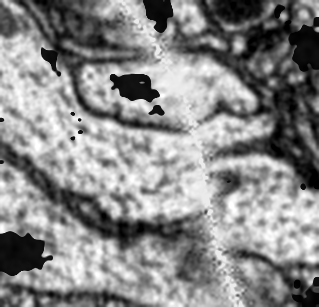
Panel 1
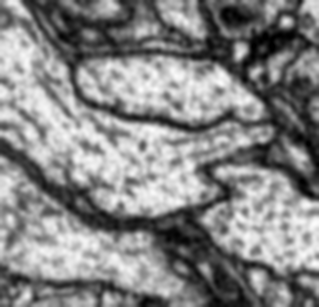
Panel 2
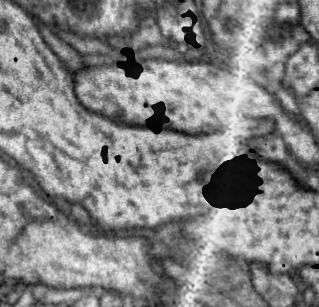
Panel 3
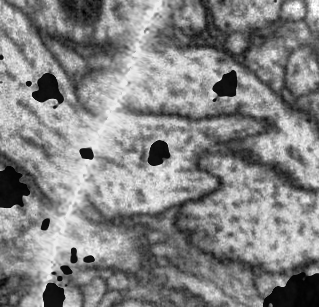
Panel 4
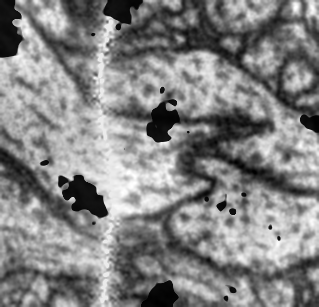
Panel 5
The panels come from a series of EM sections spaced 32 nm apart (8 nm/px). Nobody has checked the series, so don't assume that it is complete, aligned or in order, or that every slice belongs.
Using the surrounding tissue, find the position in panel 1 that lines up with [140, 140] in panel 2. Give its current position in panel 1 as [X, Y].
[144, 147]

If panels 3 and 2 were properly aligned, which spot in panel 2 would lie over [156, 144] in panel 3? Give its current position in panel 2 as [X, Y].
[158, 137]

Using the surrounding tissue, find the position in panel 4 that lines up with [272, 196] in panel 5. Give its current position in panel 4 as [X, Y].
[275, 195]

